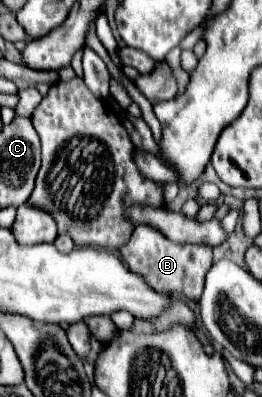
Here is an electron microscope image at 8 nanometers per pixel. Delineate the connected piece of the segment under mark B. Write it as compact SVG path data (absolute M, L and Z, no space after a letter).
M137 226L131 240L119 250L129 270L141 274L147 284L159 292L179 292L189 300L199 300L205 284L205 274L213 266L213 248L201 244L175 244L167 240L159 230L149 226Z

